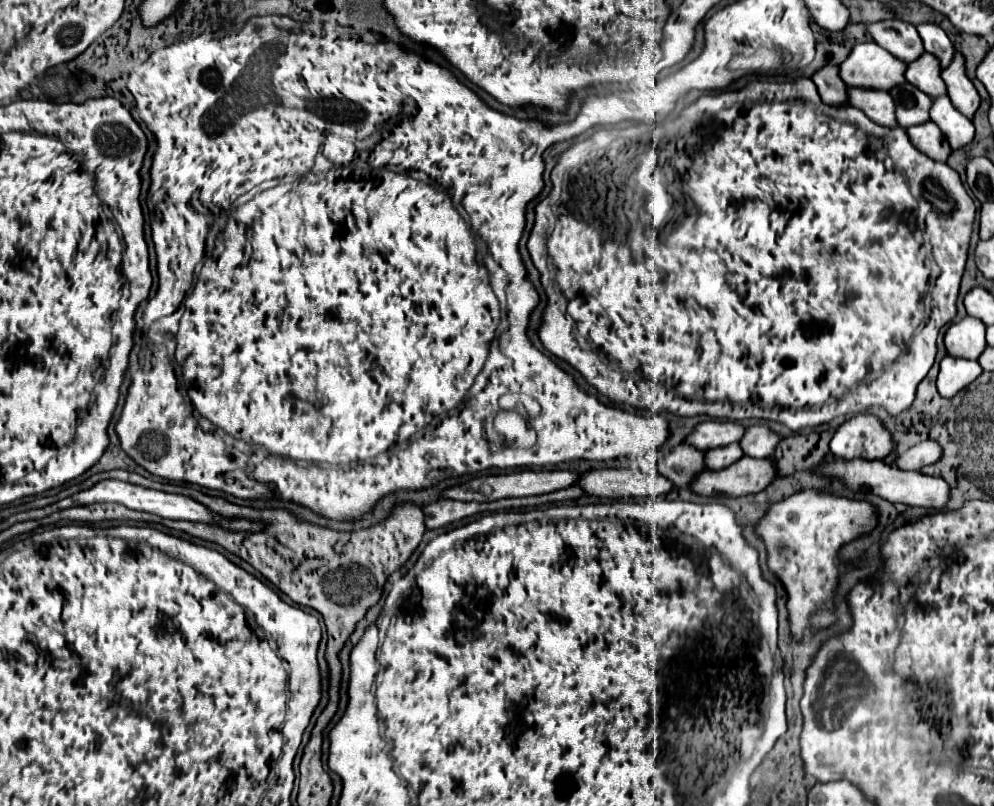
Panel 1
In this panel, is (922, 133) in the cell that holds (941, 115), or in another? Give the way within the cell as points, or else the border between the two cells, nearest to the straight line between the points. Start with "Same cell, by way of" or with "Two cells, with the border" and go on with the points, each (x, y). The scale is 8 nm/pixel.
Two cells, with the border (930, 119), (935, 124), (937, 124), (937, 126), (941, 129), (941, 132), (943, 132), (945, 138), (949, 141), (952, 150)

